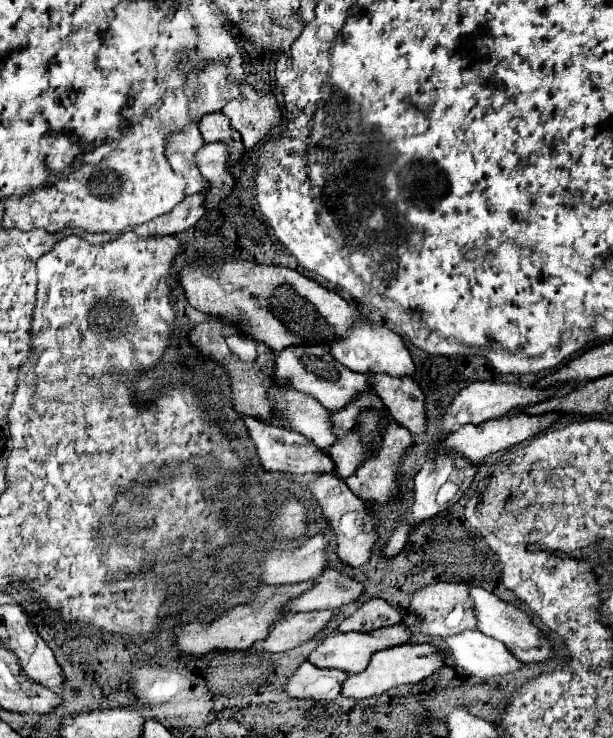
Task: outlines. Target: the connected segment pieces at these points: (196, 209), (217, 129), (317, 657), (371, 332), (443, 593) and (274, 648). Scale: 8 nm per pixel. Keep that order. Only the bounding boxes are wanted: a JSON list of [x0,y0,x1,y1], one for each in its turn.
[[131,194,205,236],[199,112,245,176],[307,624,409,674],[331,320,415,376],[407,582,475,638],[249,610,339,652]]

